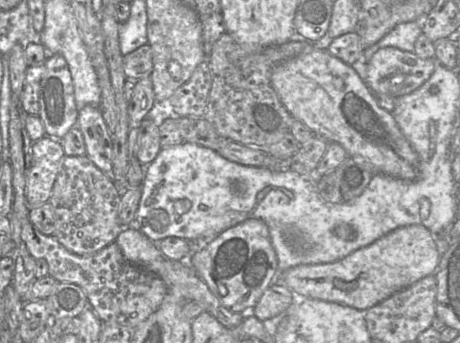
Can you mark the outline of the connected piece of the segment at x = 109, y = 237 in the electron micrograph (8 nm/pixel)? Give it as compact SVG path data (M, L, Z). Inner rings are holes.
M84 156L64 157L49 203L55 213L52 234L68 251L80 256L94 254L115 242L125 227L118 221L121 195L113 181Z

